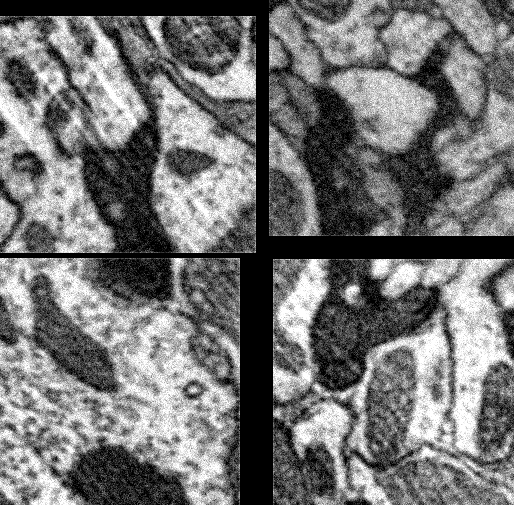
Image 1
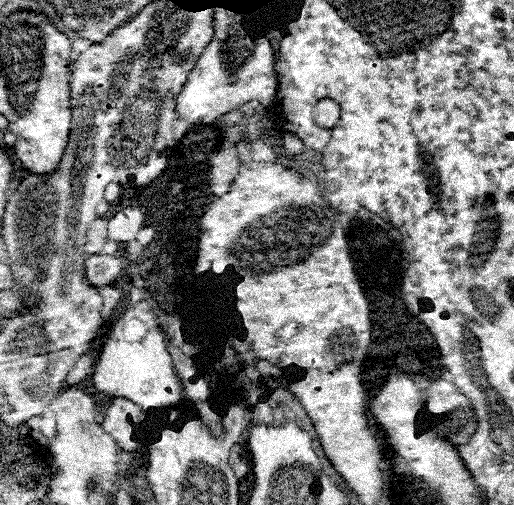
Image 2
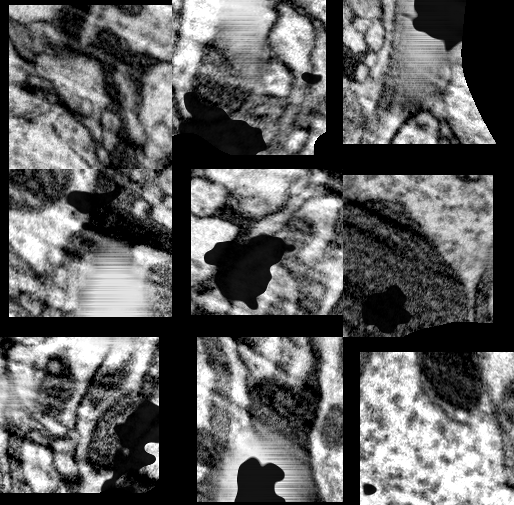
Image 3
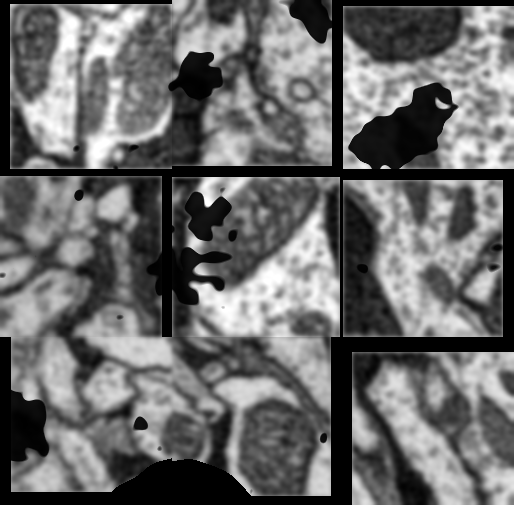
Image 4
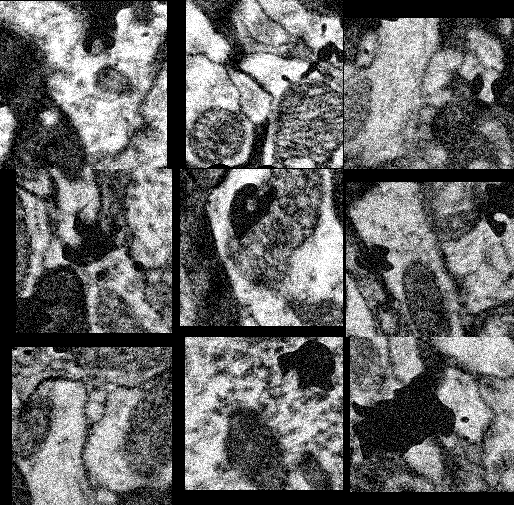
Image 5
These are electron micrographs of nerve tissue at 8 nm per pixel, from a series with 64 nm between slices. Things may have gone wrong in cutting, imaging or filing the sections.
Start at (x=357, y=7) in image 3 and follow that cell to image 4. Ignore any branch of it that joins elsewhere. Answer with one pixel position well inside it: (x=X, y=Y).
(x=72, y=252)

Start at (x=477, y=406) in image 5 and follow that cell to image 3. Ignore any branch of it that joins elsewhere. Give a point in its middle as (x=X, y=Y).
(x=203, y=197)

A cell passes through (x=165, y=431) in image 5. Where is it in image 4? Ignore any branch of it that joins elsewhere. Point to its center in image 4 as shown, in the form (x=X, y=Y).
(x=147, y=43)

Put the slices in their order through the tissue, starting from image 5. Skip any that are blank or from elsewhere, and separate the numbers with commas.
5, 1, 4, 2, 3

